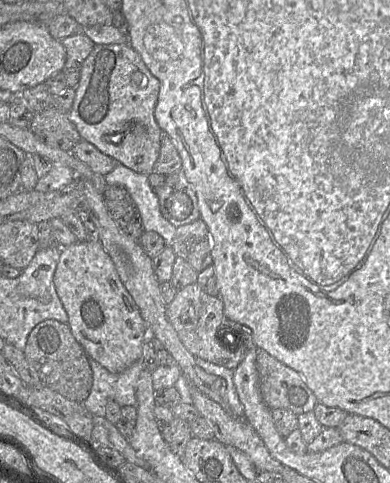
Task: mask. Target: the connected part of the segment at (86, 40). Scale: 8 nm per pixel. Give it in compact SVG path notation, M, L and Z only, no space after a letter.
M84 33L71 35L62 40L66 49L66 63L62 72L65 74L67 85L76 88L80 79L83 62L93 50L95 43Z

